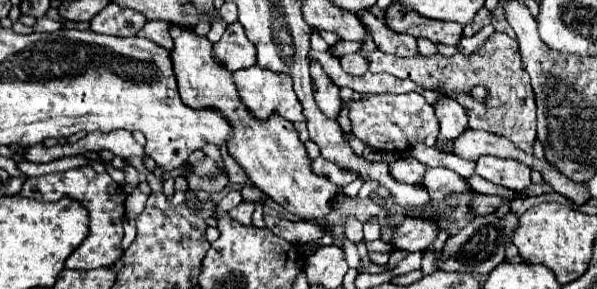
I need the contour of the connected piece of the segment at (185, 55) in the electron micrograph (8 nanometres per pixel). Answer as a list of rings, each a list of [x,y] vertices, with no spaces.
[[[170,23],[170,35],[174,49],[170,51],[174,73],[178,79],[180,97],[186,105],[198,107],[218,107],[234,127],[234,139],[228,143],[228,153],[234,155],[236,163],[246,171],[252,185],[280,203],[286,211],[300,215],[308,221],[320,221],[330,211],[330,201],[342,187],[336,187],[326,177],[318,177],[310,169],[310,157],[306,147],[298,139],[296,129],[290,121],[280,115],[270,115],[268,119],[256,119],[250,109],[238,97],[232,71],[214,59],[214,43],[206,35],[198,35],[190,25]]]

